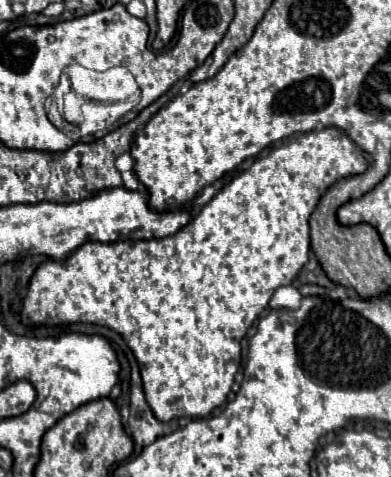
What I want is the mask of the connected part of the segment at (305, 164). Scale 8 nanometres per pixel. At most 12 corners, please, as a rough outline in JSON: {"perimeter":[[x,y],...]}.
{"perimeter":[[312,130],[182,230],[42,262],[20,320],[112,328],[156,418],[226,402],[240,342],[368,160]]}

